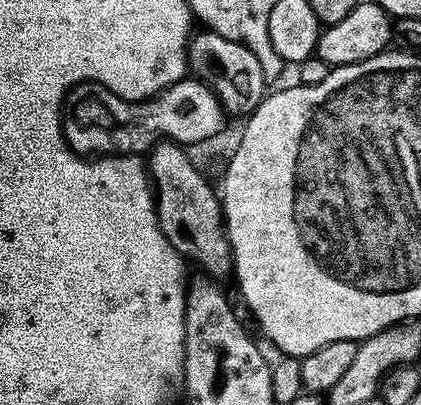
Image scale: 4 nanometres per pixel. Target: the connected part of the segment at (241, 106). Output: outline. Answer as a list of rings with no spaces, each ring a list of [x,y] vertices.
[[[202,31],[189,42],[189,66],[199,78],[210,83],[227,114],[245,116],[255,111],[266,93],[266,80],[258,57],[244,43],[230,41],[216,32]]]

